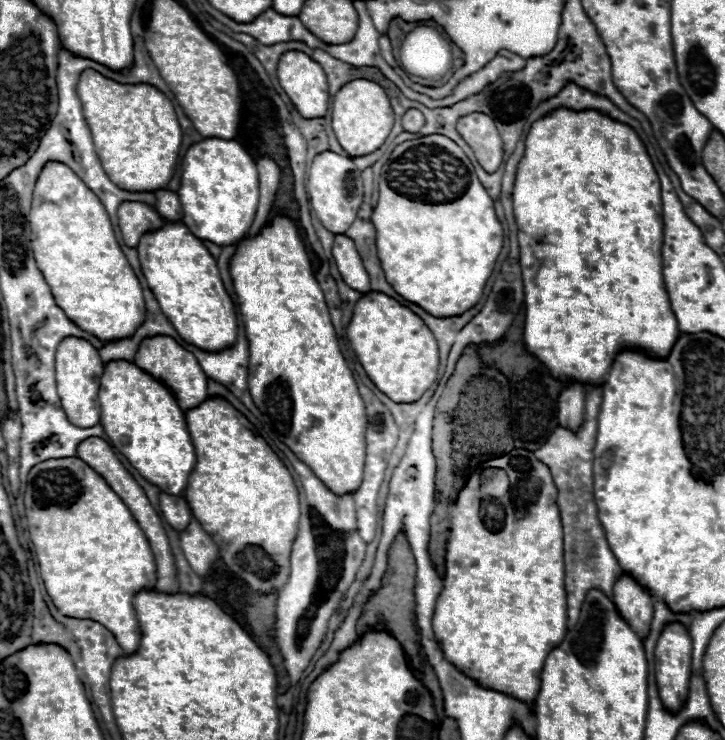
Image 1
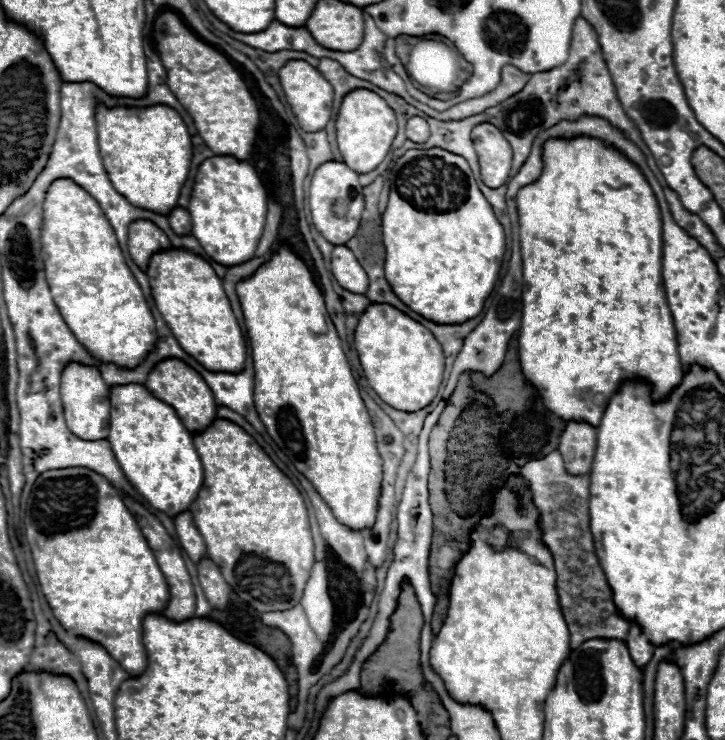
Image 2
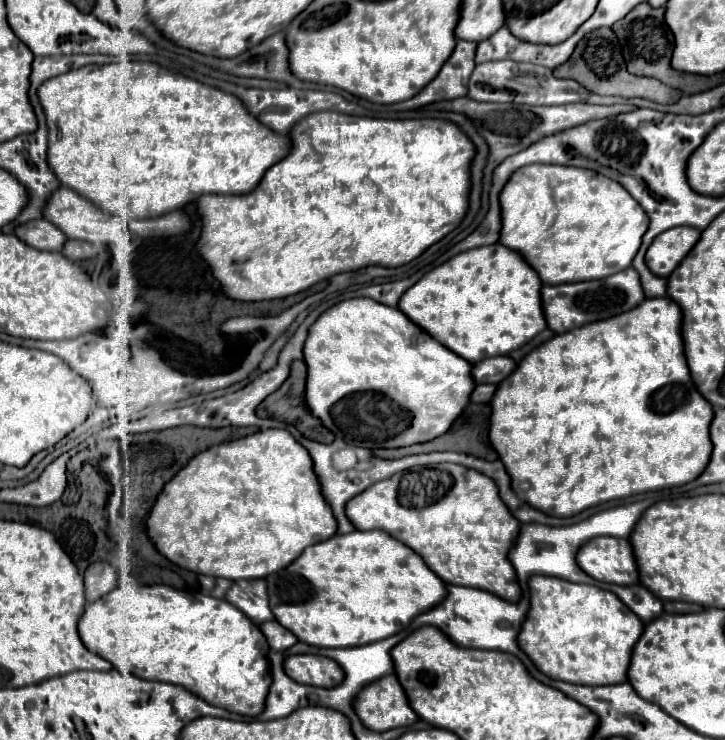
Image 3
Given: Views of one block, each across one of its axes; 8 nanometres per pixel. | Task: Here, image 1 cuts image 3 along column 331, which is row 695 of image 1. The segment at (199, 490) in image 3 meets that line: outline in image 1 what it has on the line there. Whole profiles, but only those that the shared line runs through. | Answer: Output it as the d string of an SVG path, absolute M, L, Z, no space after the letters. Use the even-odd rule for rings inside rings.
M512 450L502 458L488 460L486 464L506 470L510 488L504 498L484 498L478 488L478 478L472 478L458 494L458 500L450 510L452 534L446 546L444 588L436 602L432 628L444 658L452 660L456 668L464 668L464 672L486 688L508 692L508 696L516 696L516 700L524 700L528 706L534 706L536 692L540 692L544 660L548 658L548 652L564 640L566 632L564 548L560 510L556 506L556 486L548 466L524 450Z

